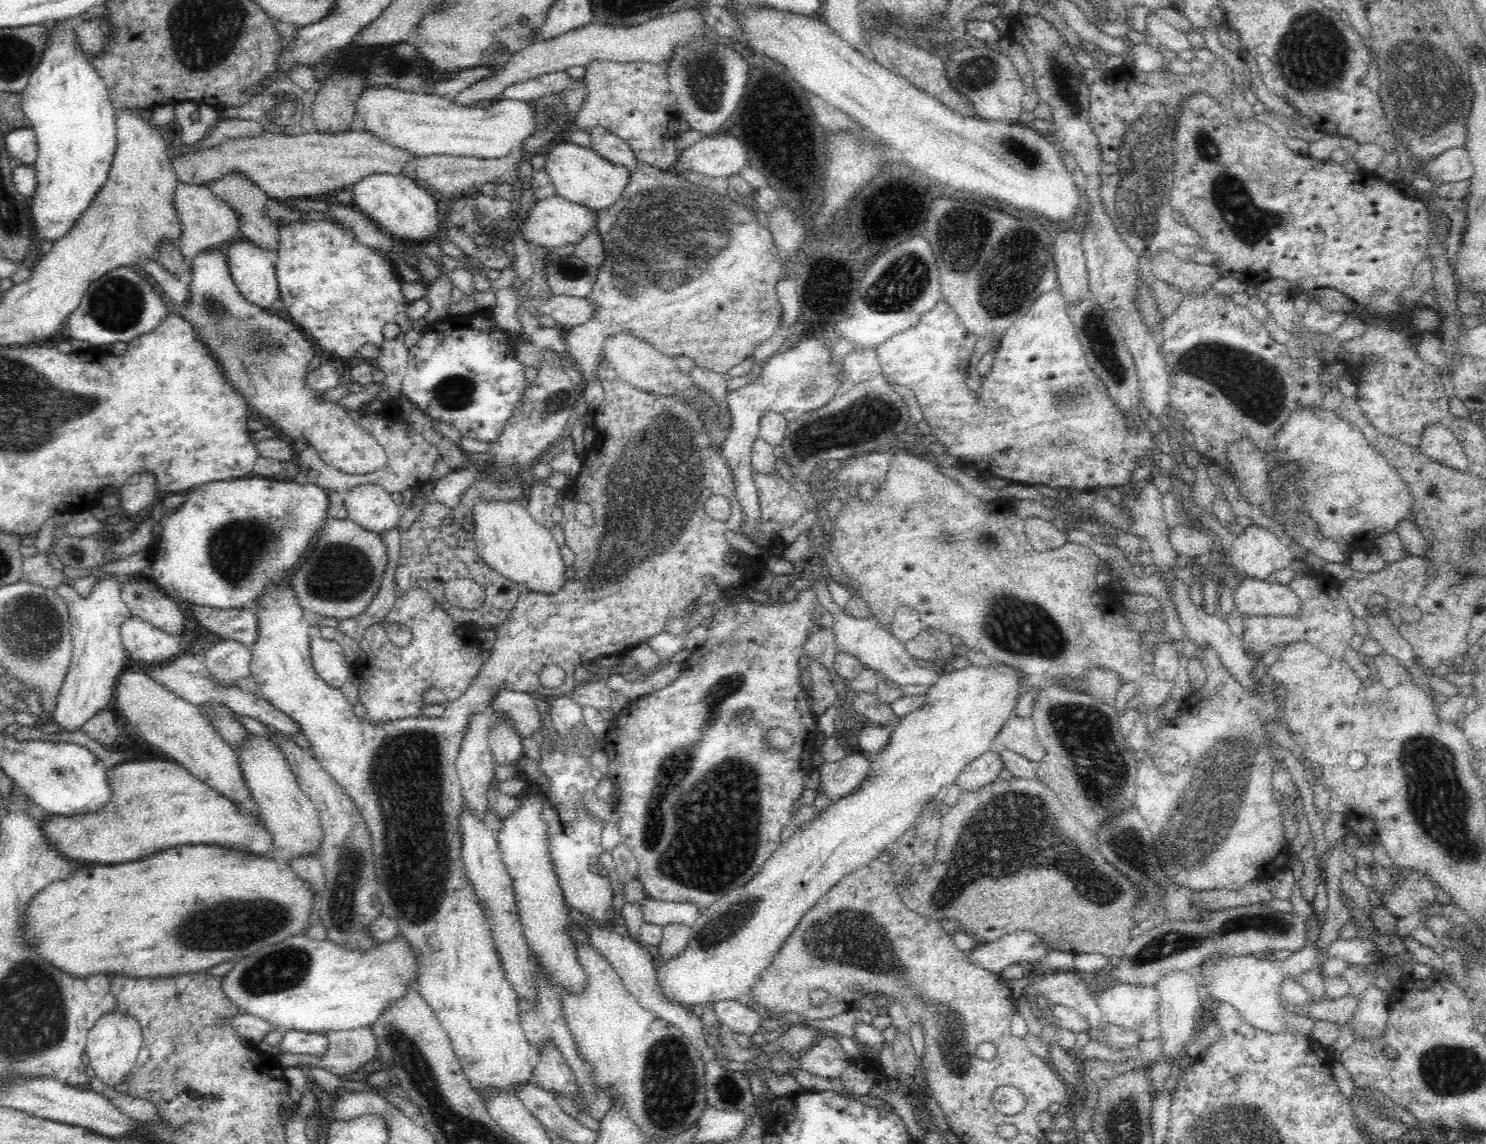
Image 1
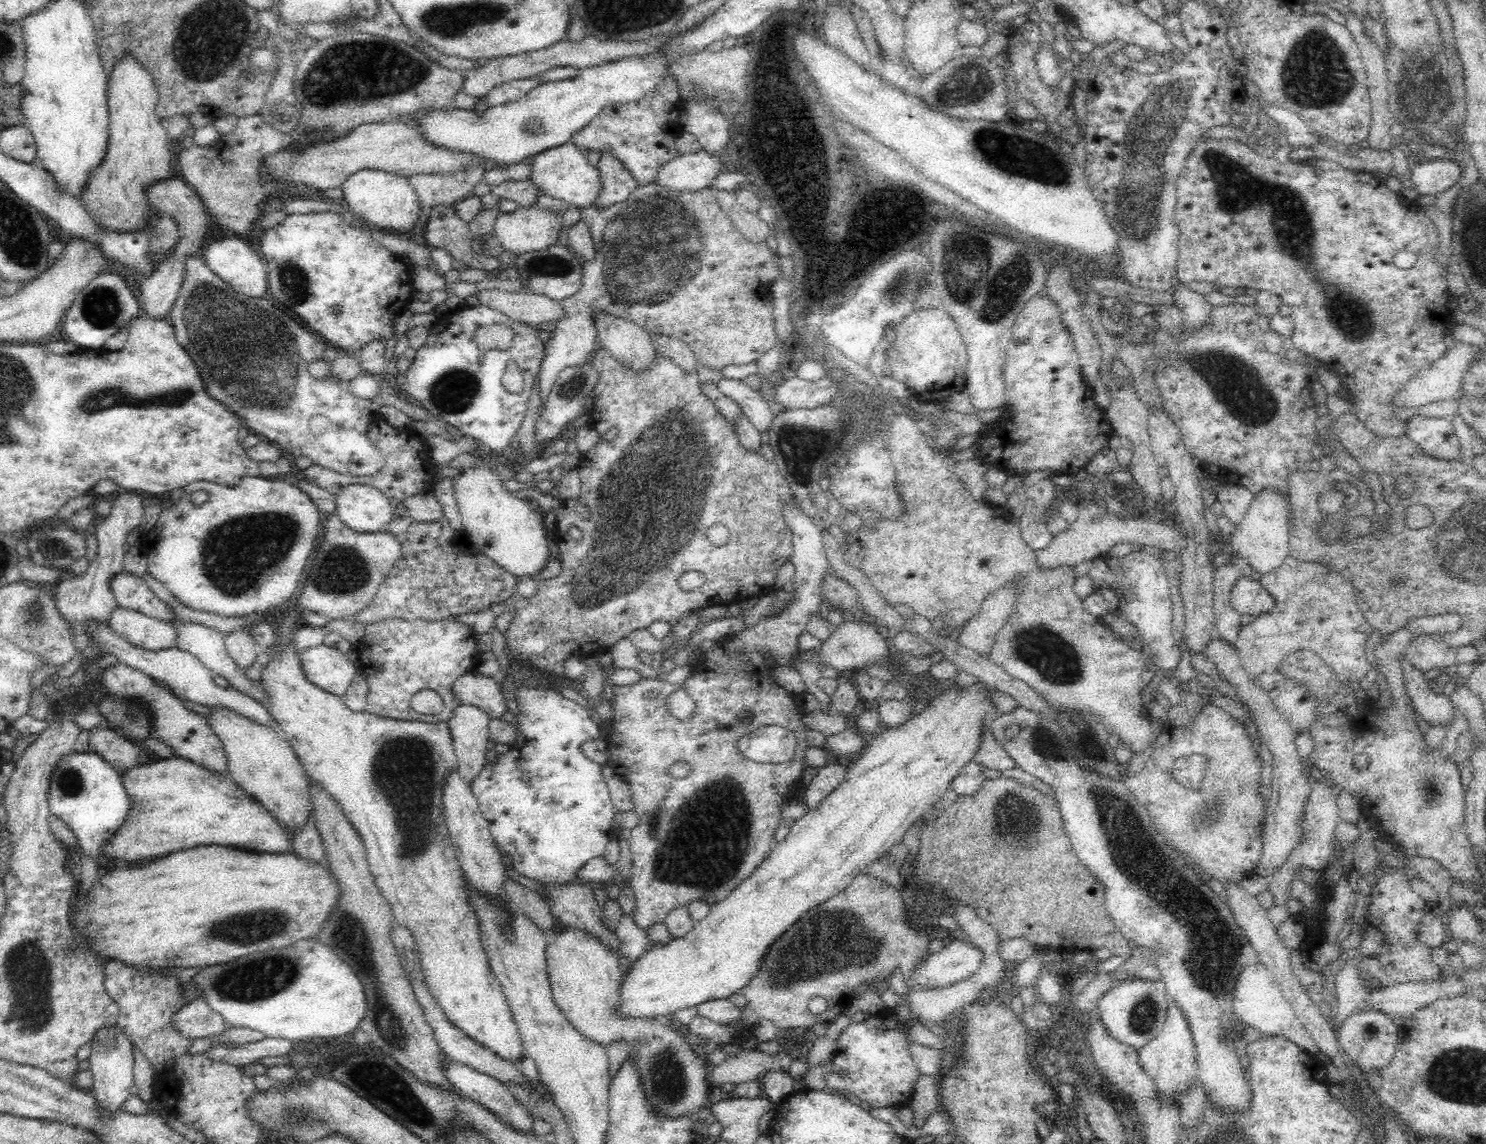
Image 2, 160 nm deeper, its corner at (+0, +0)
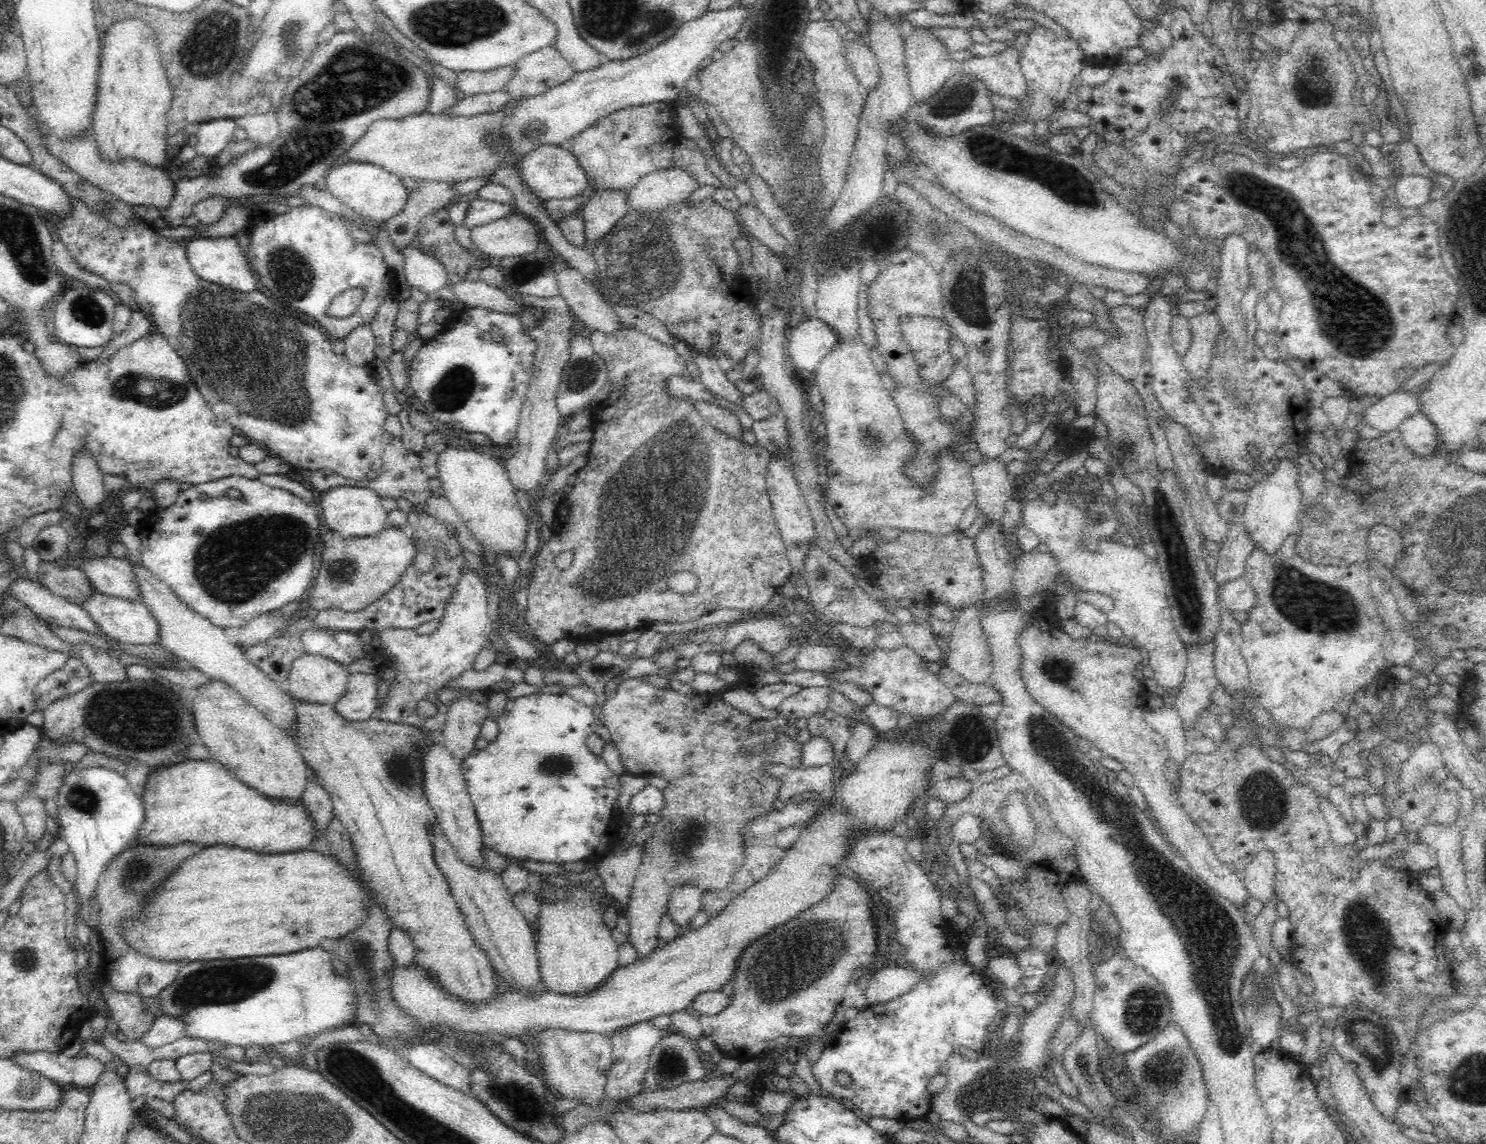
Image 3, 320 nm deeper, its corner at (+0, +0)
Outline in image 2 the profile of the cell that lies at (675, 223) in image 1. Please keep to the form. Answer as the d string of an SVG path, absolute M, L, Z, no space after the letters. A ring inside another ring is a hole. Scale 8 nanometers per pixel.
M648 183L639 185L639 187L621 203L613 204L609 207L598 209L594 205L581 208L581 219L588 225L593 241L594 241L594 258L590 261L584 261L582 268L582 286L578 292L570 294L566 299L560 300L562 310L562 318L554 321L552 324L546 326L550 332L548 342L544 342L545 352L539 366L539 373L537 375L538 381L538 396L540 404L537 407L536 418L539 419L543 412L545 400L558 375L570 366L582 366L586 360L589 360L594 348L596 348L596 328L594 328L594 321L592 321L592 312L606 311L614 316L625 318L638 326L641 326L648 332L659 332L672 338L677 338L688 345L688 348L695 354L697 362L720 370L728 364L750 364L758 360L768 350L776 346L777 335L774 328L774 316L772 307L772 295L770 295L770 281L774 280L776 276L781 276L782 271L780 265L772 257L772 253L768 249L768 245L758 245L750 241L746 241L742 237L742 233L738 229L734 229L734 225L727 219L726 214L721 210L719 202L715 194L709 187L697 191L668 191L662 187L658 187L656 183Z

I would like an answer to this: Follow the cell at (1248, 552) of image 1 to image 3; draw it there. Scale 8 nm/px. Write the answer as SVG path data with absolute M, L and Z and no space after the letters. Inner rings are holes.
M1294 455L1276 460L1270 465L1268 474L1257 478L1257 483L1250 488L1248 502L1244 506L1244 525L1248 529L1250 539L1266 551L1278 551L1288 536L1296 530L1303 511L1302 491L1297 485L1299 464L1294 461Z

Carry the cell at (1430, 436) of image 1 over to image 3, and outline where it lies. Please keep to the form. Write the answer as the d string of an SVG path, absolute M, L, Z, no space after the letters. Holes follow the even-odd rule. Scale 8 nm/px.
M1422 413L1405 418L1397 429L1406 447L1418 456L1426 457L1438 446L1438 429L1434 429L1434 425Z

